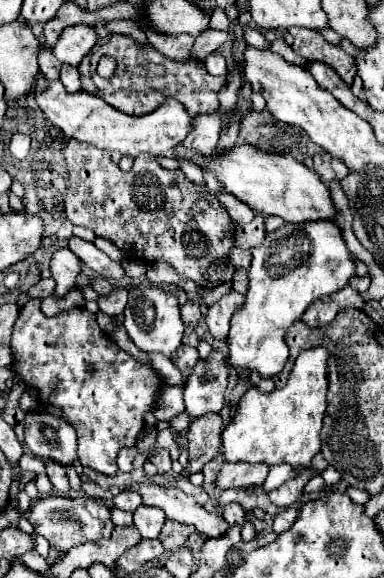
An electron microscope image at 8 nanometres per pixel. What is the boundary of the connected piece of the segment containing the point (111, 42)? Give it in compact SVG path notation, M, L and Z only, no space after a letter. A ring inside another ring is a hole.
M110 34L106 38L100 38L96 46L88 52L88 56L80 62L78 70L82 72L82 78L84 78L84 72L92 72L96 96L100 96L104 102L108 102L116 110L124 114L132 114L132 116L144 116L148 112L154 112L168 96L180 100L190 116L216 112L220 106L218 92L226 84L226 76L208 74L200 60L194 60L194 58L170 60L162 56L156 48L152 46L140 48L130 36L122 36L122 34ZM104 54L114 56L118 62L118 72L110 80L104 80L96 74L96 64Z

